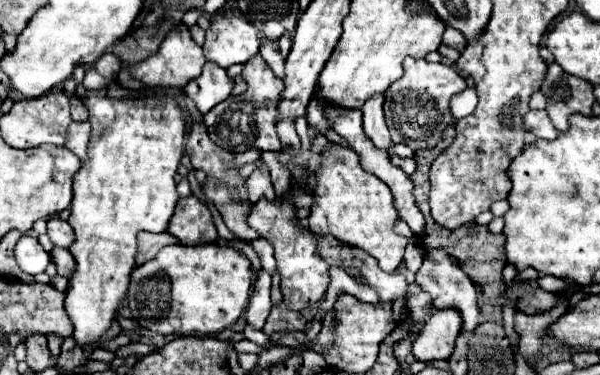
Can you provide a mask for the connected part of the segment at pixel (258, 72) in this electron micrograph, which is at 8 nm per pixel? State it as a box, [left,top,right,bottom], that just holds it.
[203,54,283,152]

